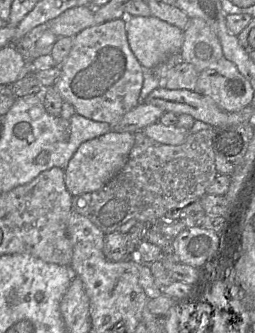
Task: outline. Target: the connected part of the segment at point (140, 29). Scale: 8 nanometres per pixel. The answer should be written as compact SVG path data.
M154 16L127 17L125 22L130 49L144 70L152 70L180 52L184 31L178 27Z

